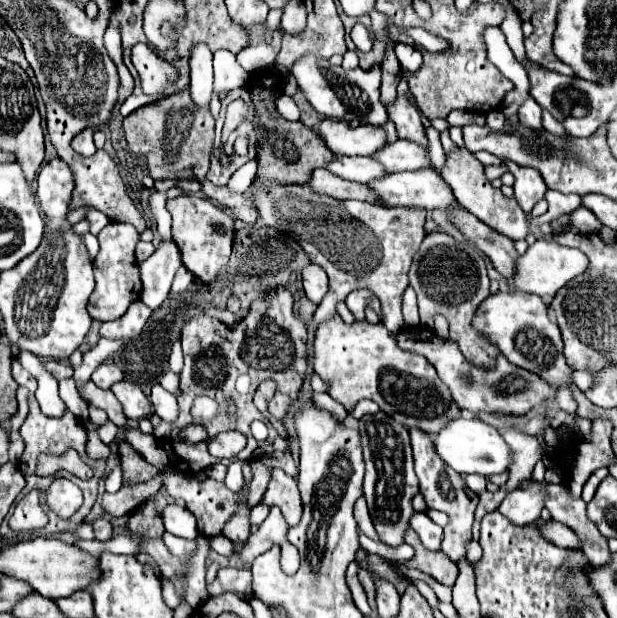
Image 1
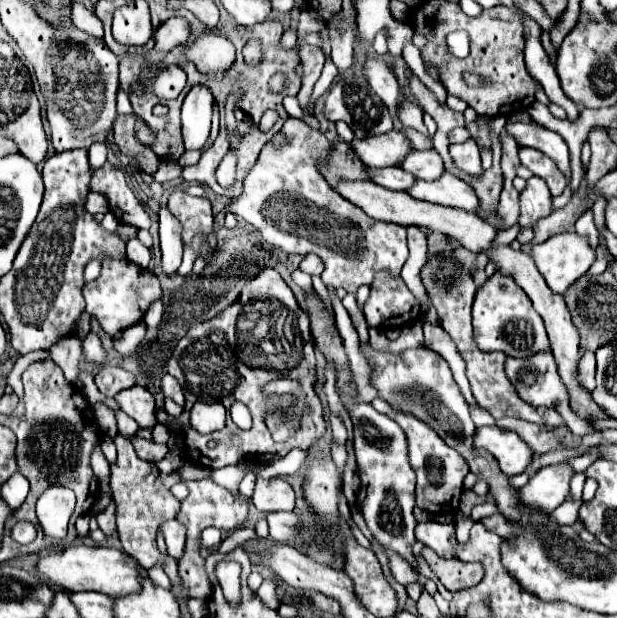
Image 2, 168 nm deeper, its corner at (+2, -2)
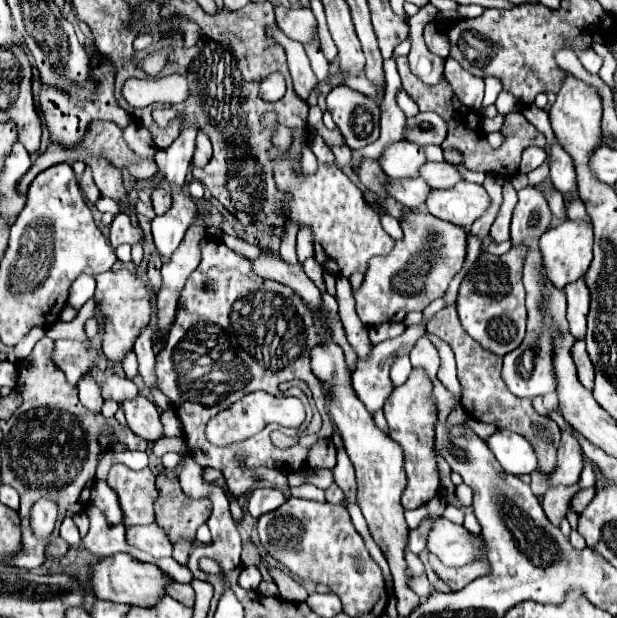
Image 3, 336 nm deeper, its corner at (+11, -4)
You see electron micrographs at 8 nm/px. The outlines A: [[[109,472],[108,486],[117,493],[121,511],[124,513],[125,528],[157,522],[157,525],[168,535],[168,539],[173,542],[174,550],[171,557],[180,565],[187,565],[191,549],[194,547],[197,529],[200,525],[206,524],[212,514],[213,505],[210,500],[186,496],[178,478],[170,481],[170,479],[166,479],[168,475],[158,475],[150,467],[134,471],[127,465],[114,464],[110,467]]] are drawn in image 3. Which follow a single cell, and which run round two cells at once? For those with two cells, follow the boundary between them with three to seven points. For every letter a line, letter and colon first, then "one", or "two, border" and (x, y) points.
A: two, border (158, 475), (154, 481), (157, 491), (157, 497), (154, 502), (155, 521)

